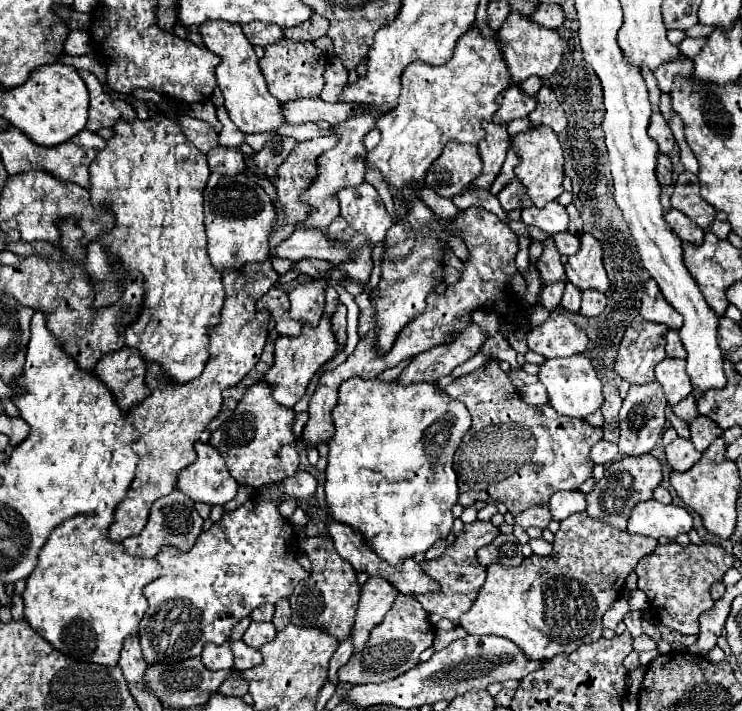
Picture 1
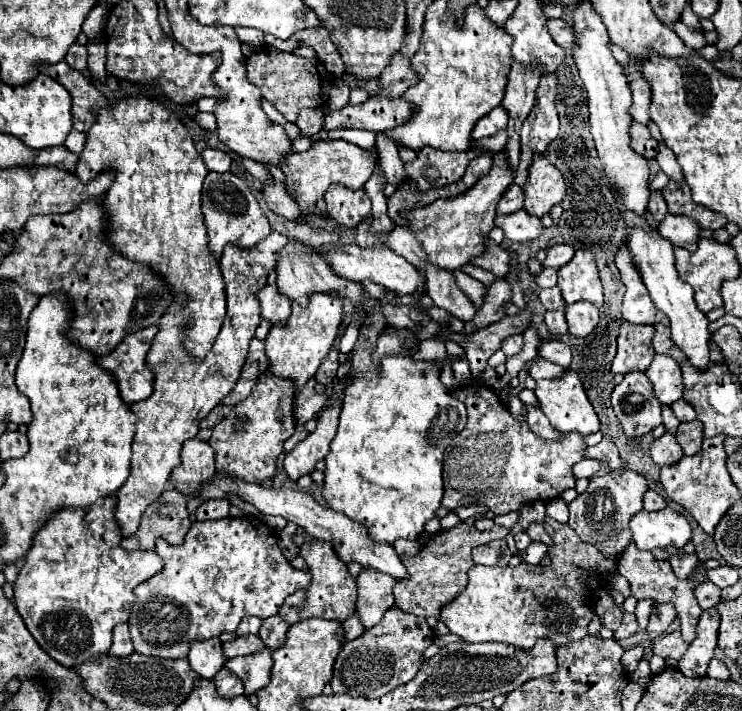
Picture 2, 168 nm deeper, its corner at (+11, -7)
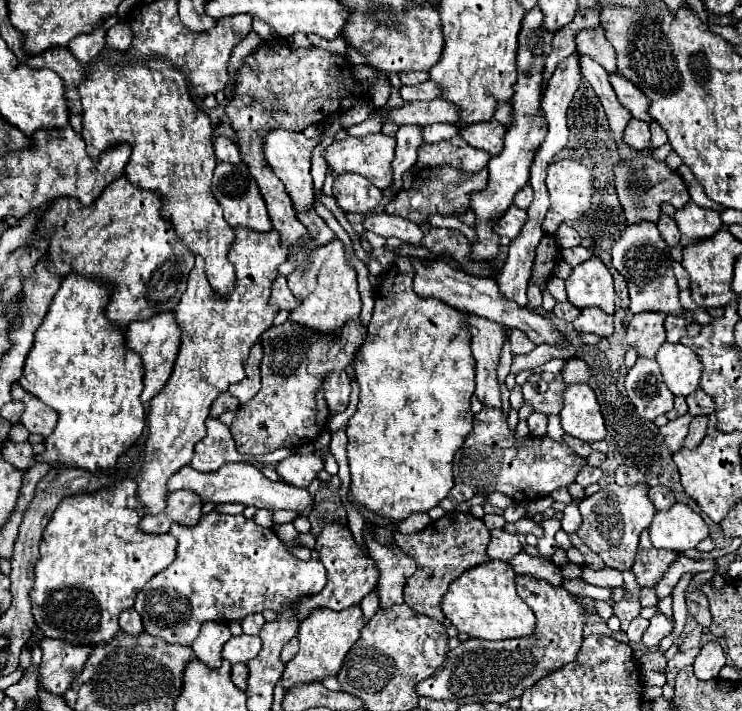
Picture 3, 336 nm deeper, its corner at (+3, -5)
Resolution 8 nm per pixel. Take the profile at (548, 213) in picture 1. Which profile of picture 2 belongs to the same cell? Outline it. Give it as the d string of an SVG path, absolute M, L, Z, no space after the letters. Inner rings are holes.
M517 210L517 212L507 214L507 216L497 216L495 224L499 228L503 228L505 238L511 240L511 242L535 240L535 238L539 238L541 234L547 232L541 218L529 216L529 212L525 212L525 210Z

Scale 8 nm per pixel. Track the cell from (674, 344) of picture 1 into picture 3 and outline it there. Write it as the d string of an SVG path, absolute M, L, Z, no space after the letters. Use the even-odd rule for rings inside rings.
M667 316L667 320L665 320L667 340L677 344L687 334L687 324L689 322L685 322L685 318L681 318L681 316Z

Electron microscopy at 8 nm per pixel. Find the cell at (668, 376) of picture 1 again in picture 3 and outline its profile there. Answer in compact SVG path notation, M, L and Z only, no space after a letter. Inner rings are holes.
M665 342L657 352L657 362L667 388L675 396L689 396L699 388L703 364L691 348Z

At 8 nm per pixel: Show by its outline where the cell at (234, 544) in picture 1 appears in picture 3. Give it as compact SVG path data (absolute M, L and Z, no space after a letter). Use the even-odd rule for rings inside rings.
M209 512L201 516L201 520L193 528L173 524L171 534L177 538L175 562L155 574L135 600L135 610L143 618L145 632L149 632L151 636L159 636L171 644L191 646L199 634L201 624L207 620L229 624L233 620L243 620L247 614L263 612L267 608L279 612L305 594L317 594L327 584L327 570L321 560L297 560L271 528L263 528L243 514L223 516L217 512Z

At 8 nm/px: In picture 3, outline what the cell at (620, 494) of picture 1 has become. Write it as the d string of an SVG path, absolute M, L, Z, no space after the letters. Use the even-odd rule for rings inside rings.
M609 484L605 490L583 498L579 504L583 524L579 526L577 536L589 546L589 550L597 552L609 568L629 570L633 566L639 534L651 524L655 516L655 508L647 496L647 490L647 486Z

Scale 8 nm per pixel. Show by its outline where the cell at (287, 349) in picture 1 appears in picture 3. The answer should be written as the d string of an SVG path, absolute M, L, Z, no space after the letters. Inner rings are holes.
M333 240L325 246L311 250L309 264L297 266L289 276L289 288L299 298L299 306L291 312L291 320L305 324L319 332L337 334L347 320L357 320L361 312L361 298L357 292L357 272L345 258L345 246L341 240Z

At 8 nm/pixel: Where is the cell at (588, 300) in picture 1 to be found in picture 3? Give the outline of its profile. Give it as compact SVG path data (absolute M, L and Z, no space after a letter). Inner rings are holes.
M585 308L581 310L581 316L573 322L573 326L577 332L591 332L605 338L613 334L613 316L597 308Z

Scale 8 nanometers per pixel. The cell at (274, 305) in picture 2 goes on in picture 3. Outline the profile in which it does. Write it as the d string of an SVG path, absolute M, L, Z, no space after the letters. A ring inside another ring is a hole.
M279 276L275 282L273 282L273 294L271 294L271 302L277 304L279 308L285 308L285 310L295 310L297 308L297 298L293 296L293 292L289 290L287 286L287 278L285 276Z

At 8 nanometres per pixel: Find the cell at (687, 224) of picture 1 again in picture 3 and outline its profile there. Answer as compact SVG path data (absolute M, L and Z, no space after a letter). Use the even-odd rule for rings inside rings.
M693 200L685 204L683 210L675 212L675 222L681 230L681 244L671 250L671 258L675 262L681 262L681 248L689 242L697 242L703 238L713 236L717 230L721 230L723 222L717 210L701 208Z

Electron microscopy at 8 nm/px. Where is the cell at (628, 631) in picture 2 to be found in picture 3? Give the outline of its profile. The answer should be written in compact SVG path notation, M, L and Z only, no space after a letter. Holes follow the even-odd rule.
M635 618L631 624L629 624L629 628L627 628L627 638L629 638L629 642L633 642L633 644L637 644L637 642L641 642L641 636L643 636L643 632L647 630L647 626L649 626L649 620L645 620L645 618Z

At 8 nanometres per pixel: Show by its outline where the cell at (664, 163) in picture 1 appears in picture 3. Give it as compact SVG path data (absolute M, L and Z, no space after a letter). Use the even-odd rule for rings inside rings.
M661 214L661 220L659 220L657 228L659 228L659 232L661 232L661 238L663 238L671 248L677 246L677 242L681 240L681 232L677 230L677 224L675 224L673 218L669 218L667 214Z

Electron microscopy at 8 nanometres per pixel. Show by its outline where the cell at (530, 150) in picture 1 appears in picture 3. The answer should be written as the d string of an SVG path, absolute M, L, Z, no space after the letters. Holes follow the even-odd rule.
M575 160L549 164L545 182L551 198L551 208L543 220L543 232L553 234L559 224L577 220L591 208L591 196L595 192L593 178L583 164Z

